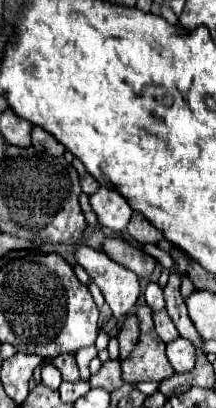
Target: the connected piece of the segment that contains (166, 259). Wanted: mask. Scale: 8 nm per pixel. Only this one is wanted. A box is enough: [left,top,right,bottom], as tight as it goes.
[145,244,177,270]

